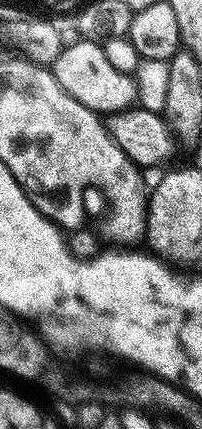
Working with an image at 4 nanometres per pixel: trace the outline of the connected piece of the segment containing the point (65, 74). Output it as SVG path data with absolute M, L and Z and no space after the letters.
M78 40L72 44L64 45L60 54L54 60L53 73L57 84L73 100L85 104L96 113L109 115L118 110L130 110L137 102L136 79L130 74L122 74L117 67L111 63L109 55L103 51L104 47L94 40Z

